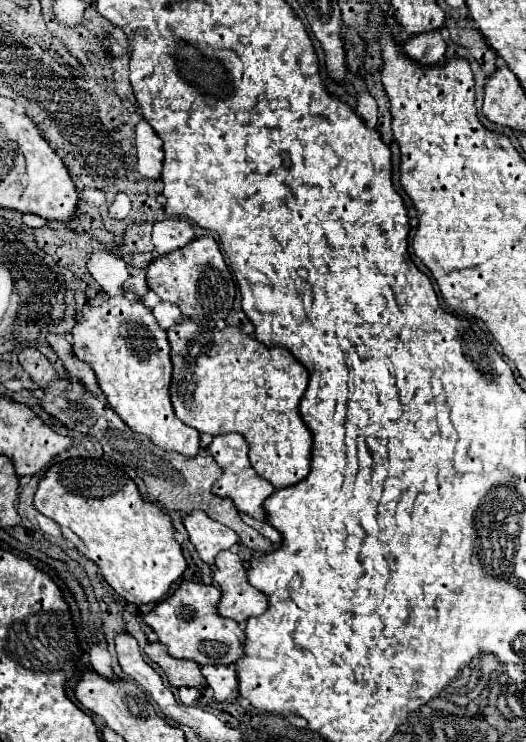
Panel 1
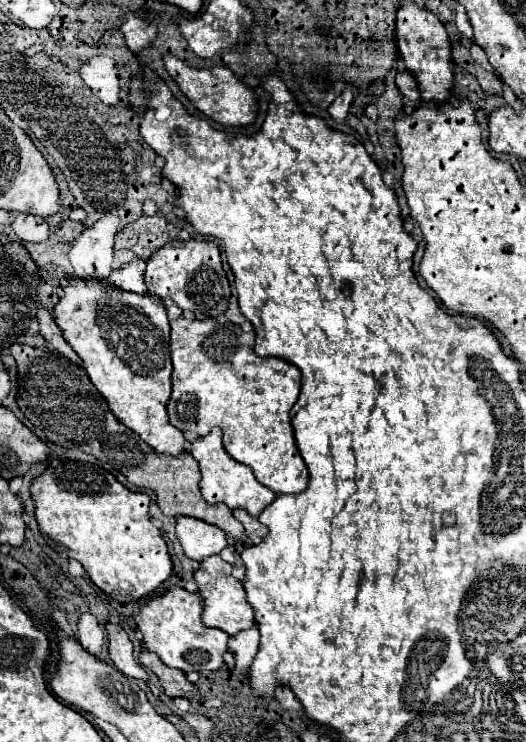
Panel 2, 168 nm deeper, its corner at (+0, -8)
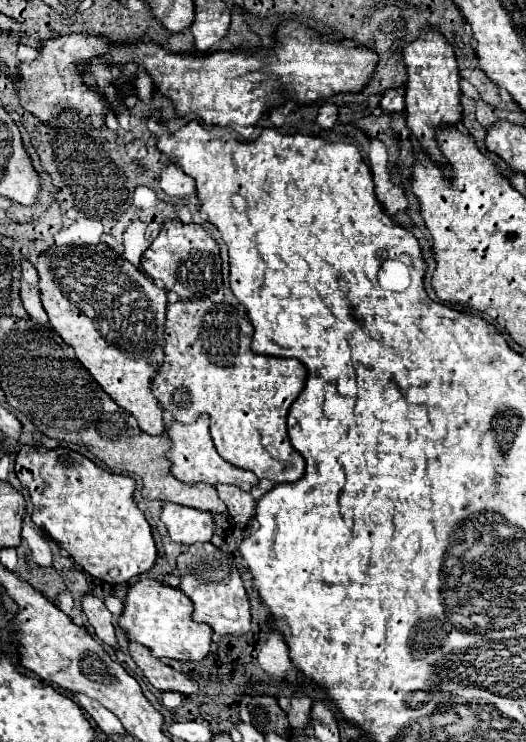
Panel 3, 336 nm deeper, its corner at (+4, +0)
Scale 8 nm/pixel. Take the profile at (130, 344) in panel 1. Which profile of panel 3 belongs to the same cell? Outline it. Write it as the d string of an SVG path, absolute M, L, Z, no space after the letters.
M56 246L56 248L50 248L46 254L40 254L46 262L42 262L42 258L38 258L36 262L36 270L40 274L40 292L42 292L42 306L50 318L50 324L52 328L62 336L62 340L74 348L78 360L84 364L84 368L92 374L92 378L104 388L104 392L120 406L124 408L126 412L130 412L136 420L138 420L138 426L140 430L144 430L146 434L152 434L152 436L160 436L162 432L166 432L166 426L164 426L164 418L162 418L162 408L158 406L154 394L152 394L152 378L154 374L160 370L162 366L162 360L164 360L164 322L166 322L166 290L156 286L152 280L148 280L148 276L144 276L142 272L138 272L138 268L134 266L122 266L126 260L124 258L112 258L110 256L110 250L80 250L80 248L68 248L68 250L62 250L62 246Z

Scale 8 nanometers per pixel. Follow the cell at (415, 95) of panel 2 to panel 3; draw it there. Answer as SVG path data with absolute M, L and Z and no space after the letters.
M386 90L382 100L380 100L380 108L384 112L402 112L404 110L404 94L402 90Z

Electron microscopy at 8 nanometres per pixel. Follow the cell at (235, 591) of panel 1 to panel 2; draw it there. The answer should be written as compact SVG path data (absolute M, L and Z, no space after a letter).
M218 554L204 558L194 572L194 580L198 584L198 594L204 602L204 612L202 612L202 622L208 628L218 628L224 630L228 636L238 634L240 630L252 628L254 626L254 608L246 602L246 592L240 580L232 576L232 566L224 562Z

